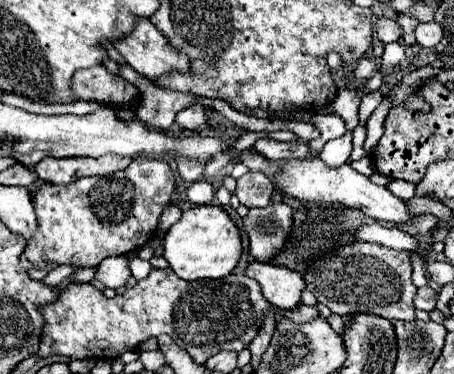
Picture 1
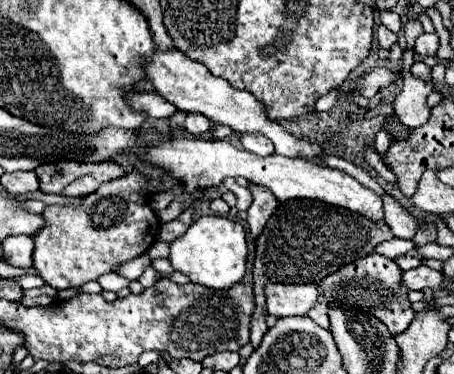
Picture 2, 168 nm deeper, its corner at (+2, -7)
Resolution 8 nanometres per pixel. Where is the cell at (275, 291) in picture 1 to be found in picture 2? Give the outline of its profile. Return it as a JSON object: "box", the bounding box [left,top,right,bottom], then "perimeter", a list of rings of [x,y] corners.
{"box":[266,285,318,317],"perimeter":[[[266,285],[268,313],[276,317],[288,315],[308,315],[308,311],[318,301],[316,285]]]}

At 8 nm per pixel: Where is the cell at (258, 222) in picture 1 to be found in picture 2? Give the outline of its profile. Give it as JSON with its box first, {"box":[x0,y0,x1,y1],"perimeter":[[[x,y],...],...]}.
{"box":[246,183,278,239],"perimeter":[[[250,183],[248,189],[252,193],[252,205],[246,211],[248,213],[248,227],[250,227],[250,235],[256,239],[262,233],[270,215],[276,211],[278,199],[266,187],[256,187],[254,183]]]}

